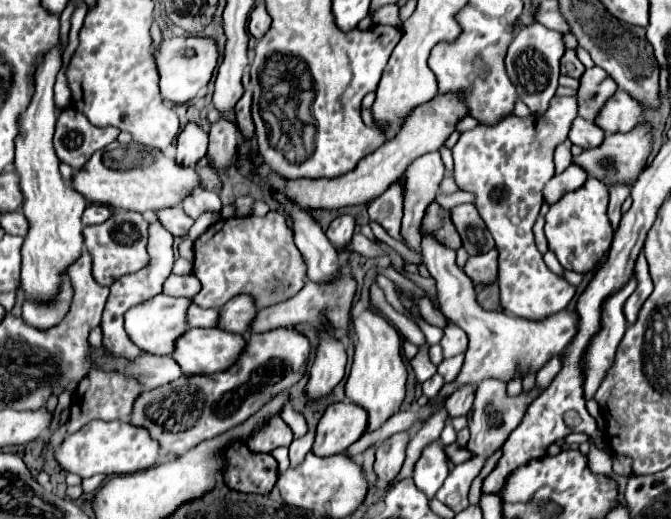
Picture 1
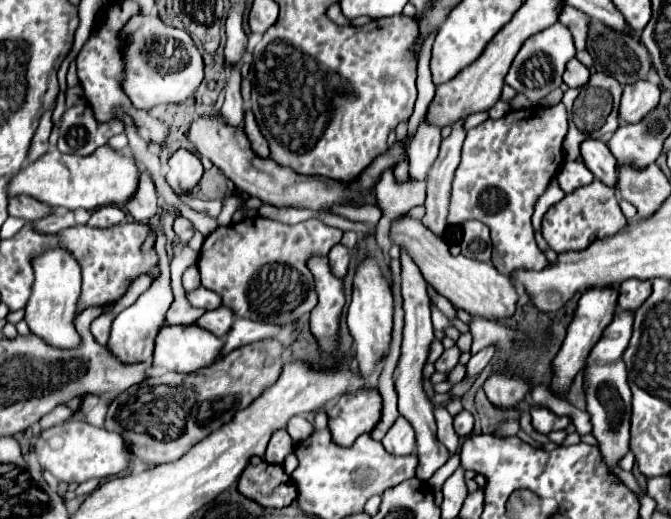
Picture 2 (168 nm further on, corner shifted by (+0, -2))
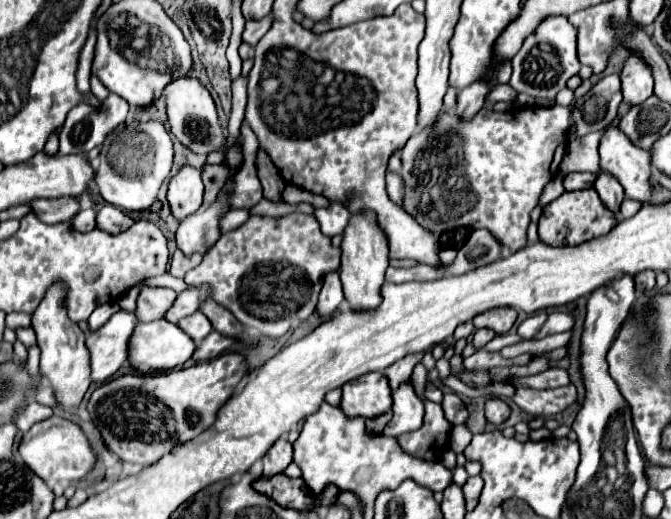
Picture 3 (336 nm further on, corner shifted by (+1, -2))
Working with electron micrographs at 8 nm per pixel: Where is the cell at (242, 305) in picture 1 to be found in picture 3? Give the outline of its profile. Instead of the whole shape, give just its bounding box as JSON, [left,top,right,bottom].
[177,310,213,342]

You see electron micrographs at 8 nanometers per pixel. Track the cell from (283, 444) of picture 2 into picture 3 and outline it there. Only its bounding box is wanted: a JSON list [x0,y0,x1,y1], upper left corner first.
[263,438,293,478]

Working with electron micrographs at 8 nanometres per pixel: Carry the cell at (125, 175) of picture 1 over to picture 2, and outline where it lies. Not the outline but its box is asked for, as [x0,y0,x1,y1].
[8,144,142,210]

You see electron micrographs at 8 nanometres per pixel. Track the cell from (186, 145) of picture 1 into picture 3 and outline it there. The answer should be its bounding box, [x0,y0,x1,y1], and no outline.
[167,166,203,222]

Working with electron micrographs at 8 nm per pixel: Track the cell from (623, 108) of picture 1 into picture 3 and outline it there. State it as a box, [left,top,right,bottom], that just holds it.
[621,54,653,106]

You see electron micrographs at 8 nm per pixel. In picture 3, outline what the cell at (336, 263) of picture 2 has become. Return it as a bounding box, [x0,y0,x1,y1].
[317,272,343,318]

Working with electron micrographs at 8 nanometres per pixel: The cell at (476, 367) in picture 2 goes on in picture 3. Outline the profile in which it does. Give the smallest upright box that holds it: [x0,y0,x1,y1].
[473,328,495,348]

